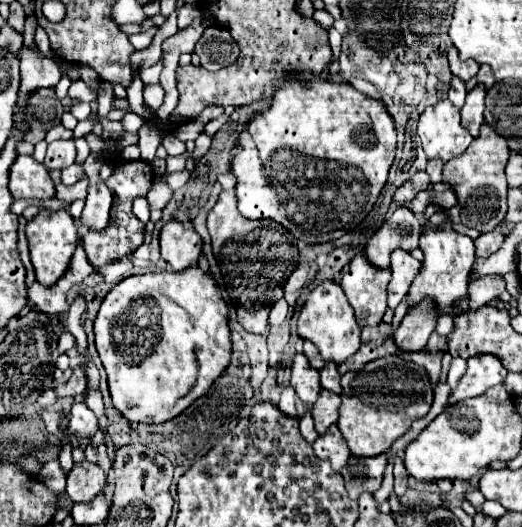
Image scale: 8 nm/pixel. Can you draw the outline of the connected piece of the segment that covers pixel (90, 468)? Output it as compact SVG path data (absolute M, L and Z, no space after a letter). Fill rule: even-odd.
M85 459L81 463L75 463L67 475L67 495L75 503L89 503L103 491L103 487L105 473L99 465L93 465Z

